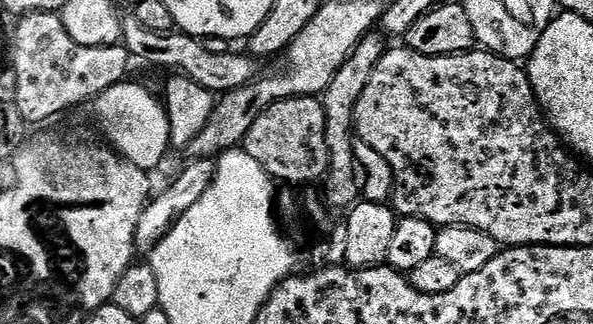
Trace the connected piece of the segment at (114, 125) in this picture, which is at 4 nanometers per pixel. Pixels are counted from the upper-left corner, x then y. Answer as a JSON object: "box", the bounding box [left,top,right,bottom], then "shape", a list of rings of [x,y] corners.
{"box":[91,81,170,173],"shape":[[[124,81],[121,84],[115,84],[95,98],[91,108],[95,119],[103,134],[107,135],[106,141],[116,152],[123,155],[131,164],[135,164],[137,168],[149,173],[155,168],[165,157],[167,151],[170,150],[170,123],[168,115],[165,111],[165,106],[162,100],[157,98],[145,87],[137,84]]]}

